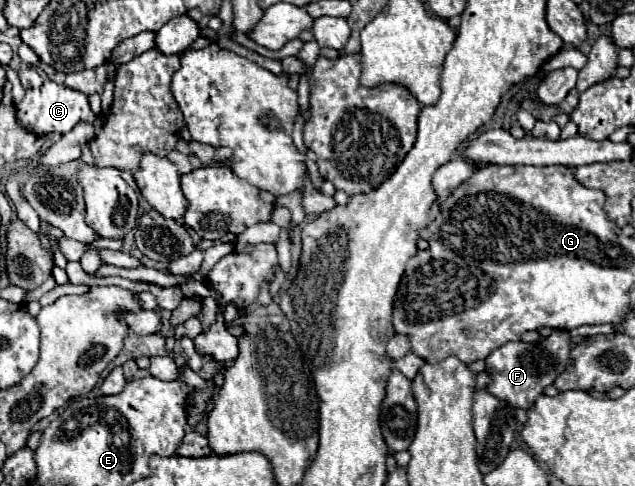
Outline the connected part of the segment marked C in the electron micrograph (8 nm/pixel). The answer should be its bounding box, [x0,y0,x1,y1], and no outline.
[16,80,94,136]

